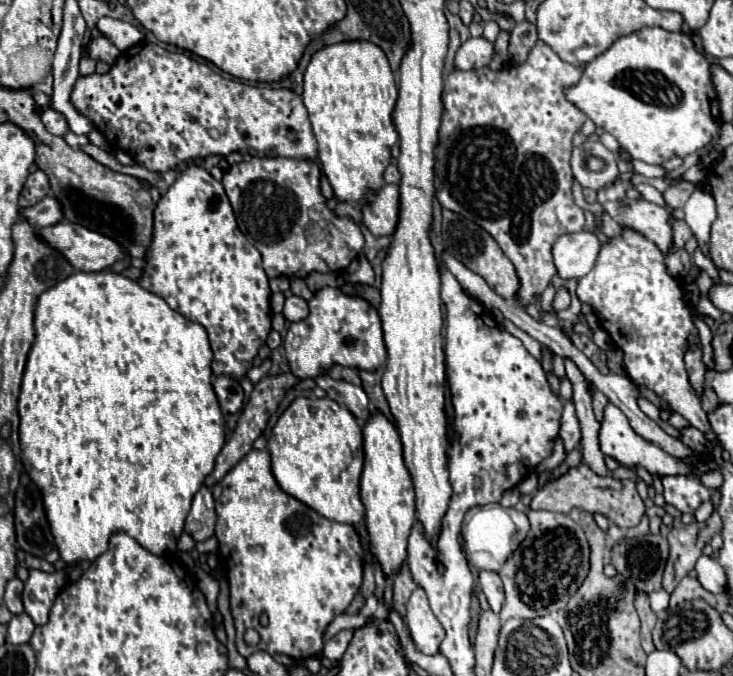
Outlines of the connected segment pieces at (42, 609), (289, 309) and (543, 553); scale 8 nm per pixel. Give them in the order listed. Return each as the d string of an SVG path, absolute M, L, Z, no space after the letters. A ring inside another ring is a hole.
M30 570L30 578L24 586L24 612L32 618L36 626L44 626L48 622L50 606L54 598L64 586L64 572L46 574L42 570Z
M288 296L286 298L286 304L284 304L284 316L288 322L300 322L308 316L308 302L300 296Z
M530 510L528 520L532 526L530 534L500 570L506 592L506 602L500 612L502 622L510 618L532 620L546 616L550 606L556 602L562 602L564 608L590 572L590 546L580 524L576 524L568 514L548 510Z

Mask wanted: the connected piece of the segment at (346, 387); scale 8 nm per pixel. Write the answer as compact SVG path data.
M328 374L318 376L316 384L328 394L328 398L346 406L358 420L366 422L372 416L370 398L362 390L362 386L354 386L354 384L344 382L344 380L332 380Z

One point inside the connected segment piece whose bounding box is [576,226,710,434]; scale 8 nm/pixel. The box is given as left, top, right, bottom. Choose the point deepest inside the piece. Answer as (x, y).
(639, 303)

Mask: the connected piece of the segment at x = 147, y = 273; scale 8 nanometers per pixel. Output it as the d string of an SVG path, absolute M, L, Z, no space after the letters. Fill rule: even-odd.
M190 164L180 174L180 178L176 178L170 190L158 200L154 210L154 240L150 252L146 254L146 262L148 266L144 268L140 286L164 298L172 310L178 310L188 320L198 322L206 328L214 352L212 372L216 376L226 374L238 380L240 376L246 376L254 356L258 354L258 348L266 342L268 332L272 330L270 288L268 278L262 270L260 252L238 230L232 206L222 184L214 180L208 170Z

